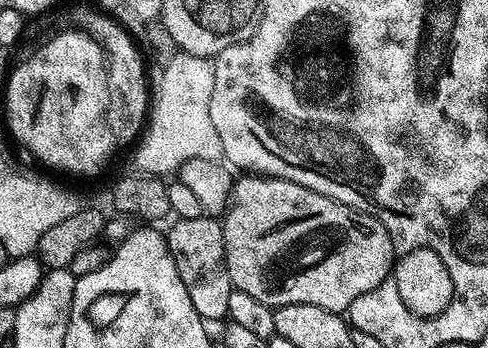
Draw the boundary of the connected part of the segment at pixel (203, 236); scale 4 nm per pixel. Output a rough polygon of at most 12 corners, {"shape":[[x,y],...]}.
{"shape":[[221,219],[167,231],[179,277],[206,321],[224,320],[235,289]]}

